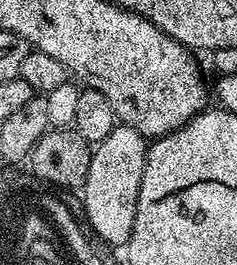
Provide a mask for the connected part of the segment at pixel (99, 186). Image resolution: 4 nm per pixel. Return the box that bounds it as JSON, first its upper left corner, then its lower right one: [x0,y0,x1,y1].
[82,123,149,245]

